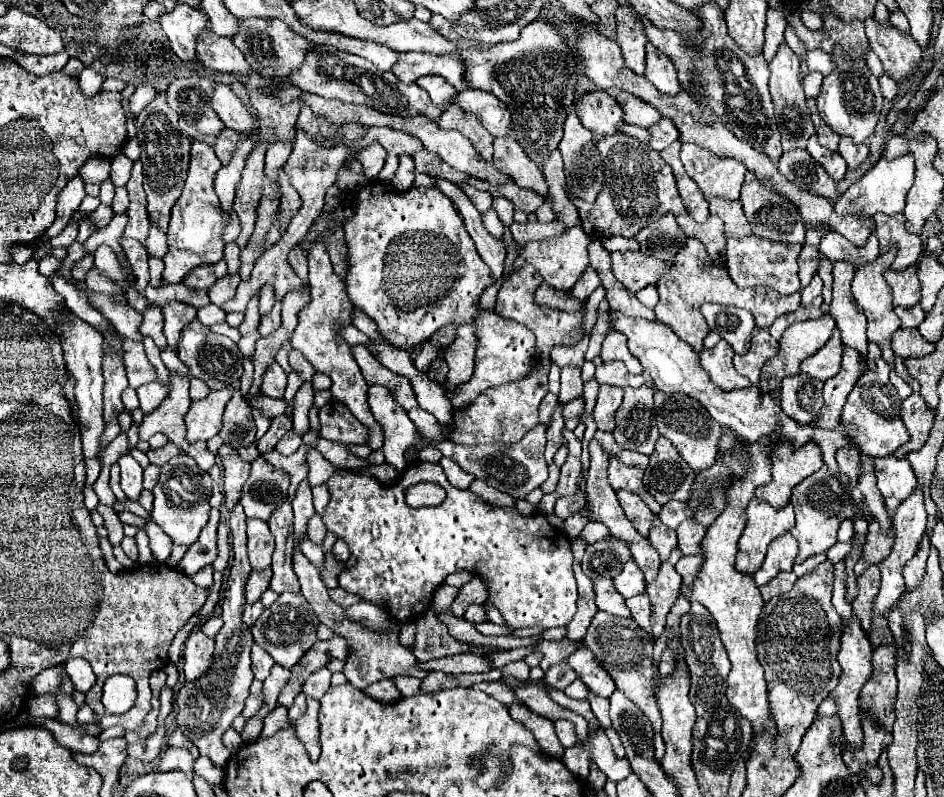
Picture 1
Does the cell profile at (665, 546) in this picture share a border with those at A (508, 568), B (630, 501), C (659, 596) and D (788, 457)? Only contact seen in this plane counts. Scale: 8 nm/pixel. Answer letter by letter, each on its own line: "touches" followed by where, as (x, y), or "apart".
A: apart
B: touches (651, 527)
C: touches (669, 555)
D: apart

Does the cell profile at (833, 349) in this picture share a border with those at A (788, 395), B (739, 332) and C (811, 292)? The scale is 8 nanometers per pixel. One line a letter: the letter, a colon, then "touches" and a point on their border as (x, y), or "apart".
A: touches (812, 376)
B: apart
C: apart

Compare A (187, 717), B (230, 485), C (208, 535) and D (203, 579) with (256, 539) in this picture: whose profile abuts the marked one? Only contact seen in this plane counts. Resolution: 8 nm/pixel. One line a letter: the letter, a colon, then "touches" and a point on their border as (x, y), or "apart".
A: touches (246, 546)
B: apart
C: apart
D: apart

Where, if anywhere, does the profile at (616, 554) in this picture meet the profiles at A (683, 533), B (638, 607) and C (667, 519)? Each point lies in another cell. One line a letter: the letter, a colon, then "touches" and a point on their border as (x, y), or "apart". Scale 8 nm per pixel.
A: apart
B: apart
C: apart

